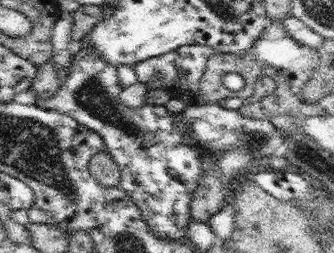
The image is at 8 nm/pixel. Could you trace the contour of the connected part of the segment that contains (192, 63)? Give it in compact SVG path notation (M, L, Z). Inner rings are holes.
M183 45L177 47L175 50L170 50L165 54L148 58L143 62L138 62L133 67L136 75L138 76L138 80L143 83L147 83L151 80L151 78L153 78L153 74L156 72L162 72L164 82L166 82L166 85L162 88L163 90L170 92L172 97L176 97L177 99L179 99L179 97L177 97L177 90L179 90L179 92L181 92L181 96L183 96L183 102L187 104L200 104L200 78L204 73L206 61L215 52L216 50L210 46Z

